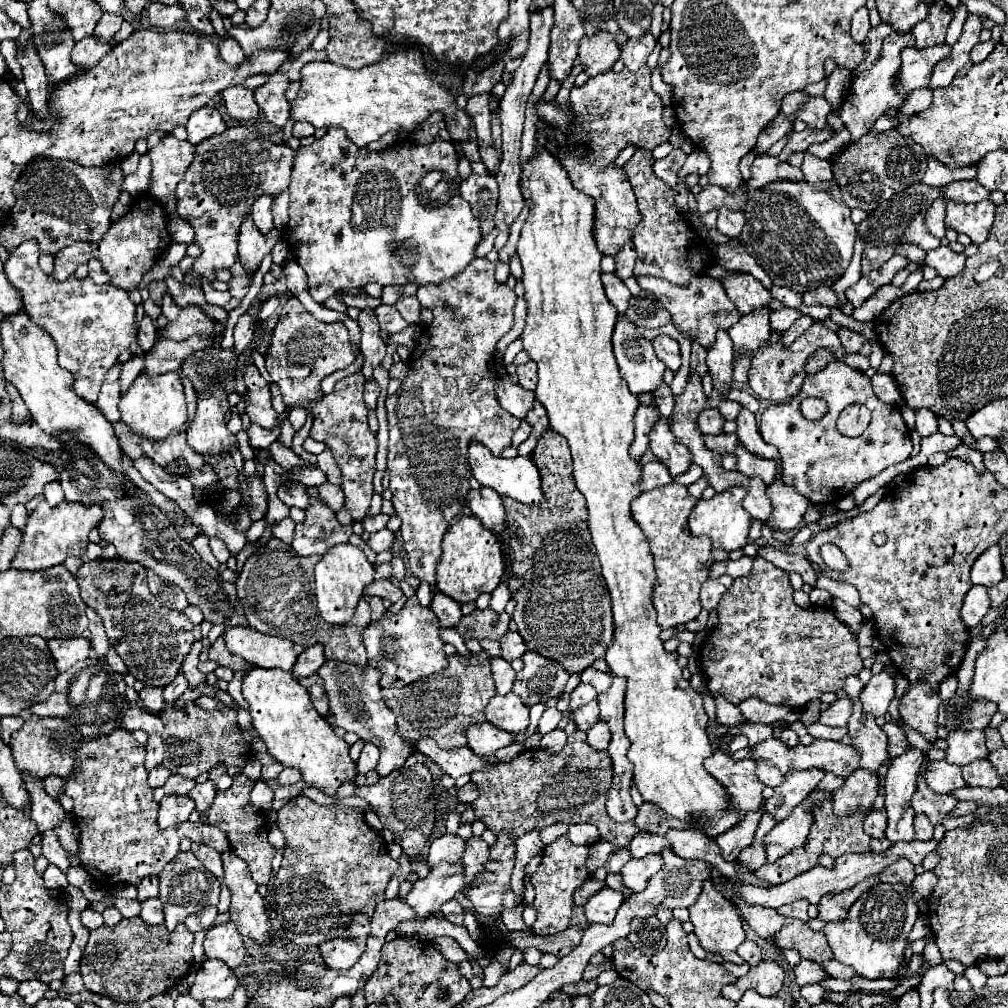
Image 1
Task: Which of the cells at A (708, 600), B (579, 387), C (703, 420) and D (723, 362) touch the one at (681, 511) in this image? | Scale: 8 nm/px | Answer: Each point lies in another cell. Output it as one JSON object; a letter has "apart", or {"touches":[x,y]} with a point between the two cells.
{"A":{"touches":[699,593]},"B":{"touches":[652,556]},"C":"apart","D":"apart"}

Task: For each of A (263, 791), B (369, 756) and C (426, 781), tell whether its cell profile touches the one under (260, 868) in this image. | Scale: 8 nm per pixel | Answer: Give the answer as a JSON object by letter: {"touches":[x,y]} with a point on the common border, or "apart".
{"A":{"touches":[251,800]},"B":"apart","C":"apart"}

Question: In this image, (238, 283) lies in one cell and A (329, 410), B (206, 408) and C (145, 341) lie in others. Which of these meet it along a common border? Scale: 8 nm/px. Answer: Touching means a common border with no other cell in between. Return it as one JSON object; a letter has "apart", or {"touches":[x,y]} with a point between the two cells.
{"A":"apart","B":"apart","C":"apart"}

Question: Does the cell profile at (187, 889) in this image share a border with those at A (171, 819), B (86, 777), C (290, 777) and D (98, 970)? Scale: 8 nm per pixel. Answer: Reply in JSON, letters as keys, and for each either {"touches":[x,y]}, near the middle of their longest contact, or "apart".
{"A":"apart","B":{"touches":[168,863]},"C":"apart","D":{"touches":[174,929]}}

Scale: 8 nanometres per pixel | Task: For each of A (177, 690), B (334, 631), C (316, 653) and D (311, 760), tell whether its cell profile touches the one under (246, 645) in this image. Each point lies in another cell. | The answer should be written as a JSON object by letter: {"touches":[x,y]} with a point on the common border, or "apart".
{"A":"apart","B":{"touches":[277,636]},"C":{"touches":[296,659]},"D":{"touches":[271,668]}}

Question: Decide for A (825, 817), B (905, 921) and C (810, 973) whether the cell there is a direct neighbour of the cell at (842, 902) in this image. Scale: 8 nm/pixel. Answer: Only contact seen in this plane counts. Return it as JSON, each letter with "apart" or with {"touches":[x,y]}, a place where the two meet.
{"A":"apart","B":{"touches":[852,904]},"C":"apart"}

